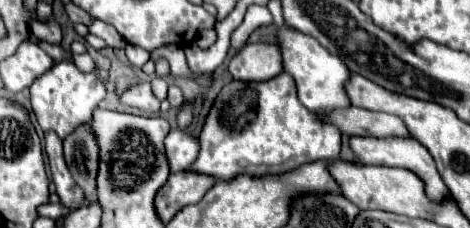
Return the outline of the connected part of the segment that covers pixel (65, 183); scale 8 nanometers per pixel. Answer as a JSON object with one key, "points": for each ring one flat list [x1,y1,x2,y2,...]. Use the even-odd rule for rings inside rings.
{"points":[[49,132,45,136,45,150,49,156,49,168,51,168,51,178,55,182,57,188,57,196,61,198,61,204,67,206,71,212,83,206,89,206,91,200,87,198,87,194,83,192,83,188,79,188,71,176,71,172,67,170,65,158,63,158,63,146,61,140]]}

